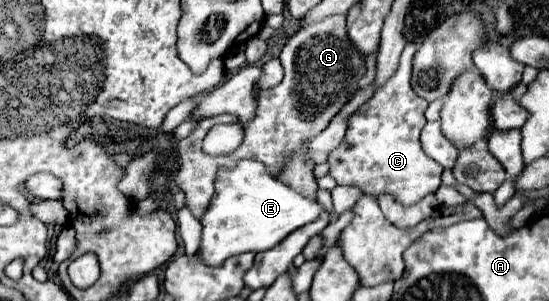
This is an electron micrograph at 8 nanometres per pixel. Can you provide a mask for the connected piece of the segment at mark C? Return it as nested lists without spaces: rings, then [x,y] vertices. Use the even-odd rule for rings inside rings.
[[[409,42],[405,46],[405,50],[401,54],[401,60],[399,60],[397,72],[379,90],[375,90],[371,100],[367,100],[355,114],[351,114],[347,118],[345,138],[327,158],[329,174],[337,180],[337,184],[355,186],[363,194],[373,194],[373,196],[391,194],[403,206],[413,206],[421,198],[425,198],[427,194],[435,192],[439,188],[439,184],[441,184],[441,172],[443,172],[443,168],[435,160],[425,156],[425,152],[421,150],[421,142],[419,142],[419,134],[421,134],[421,130],[423,130],[423,126],[427,122],[425,120],[427,102],[423,98],[419,98],[411,88],[411,60],[413,60],[415,50],[417,50],[415,42]]]

